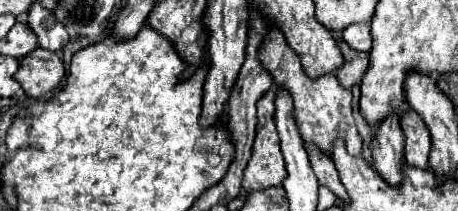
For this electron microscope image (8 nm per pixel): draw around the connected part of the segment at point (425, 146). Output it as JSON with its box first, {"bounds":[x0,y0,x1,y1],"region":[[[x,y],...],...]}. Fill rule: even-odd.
{"bounds":[401,110,431,168],"region":[[[413,110],[401,116],[401,128],[407,136],[405,144],[405,160],[413,168],[429,168],[429,150],[431,150],[431,134],[425,126],[423,118]]]}

